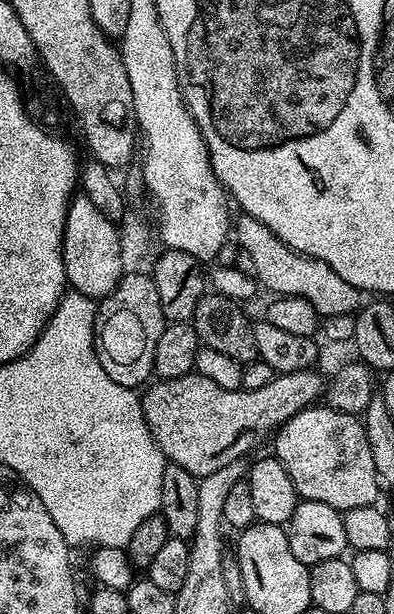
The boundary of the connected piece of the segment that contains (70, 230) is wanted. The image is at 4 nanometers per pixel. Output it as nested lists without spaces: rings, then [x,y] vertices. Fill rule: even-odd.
[[[84,193],[75,194],[66,214],[66,228],[62,238],[62,260],[67,284],[84,297],[101,301],[112,294],[122,280],[120,261],[121,237],[119,224],[110,219]]]

